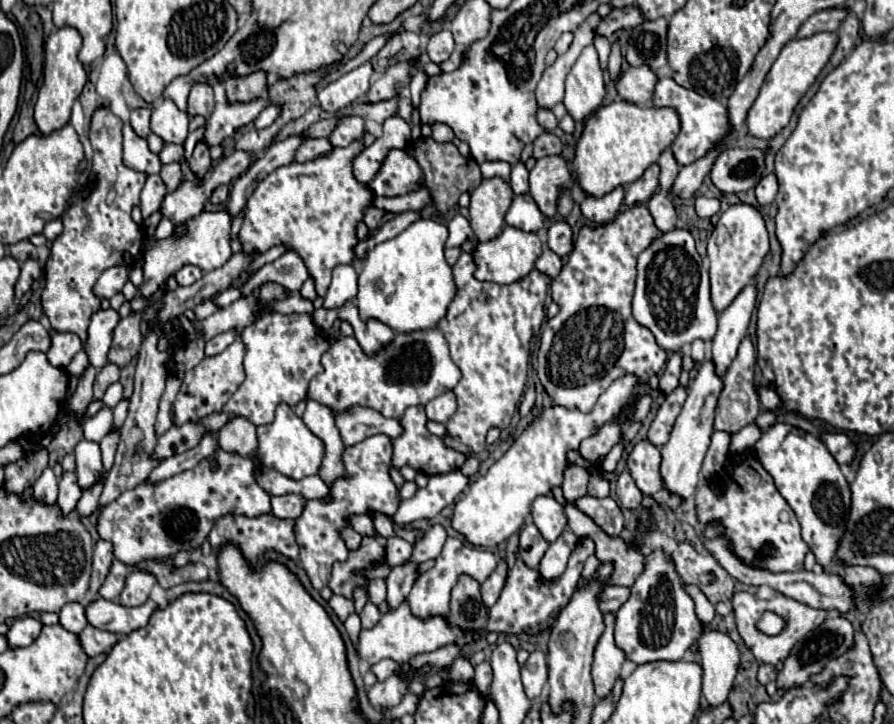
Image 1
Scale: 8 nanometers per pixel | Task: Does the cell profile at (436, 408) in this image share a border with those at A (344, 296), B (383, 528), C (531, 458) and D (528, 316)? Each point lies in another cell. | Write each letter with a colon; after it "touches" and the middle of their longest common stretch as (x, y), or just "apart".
A: apart
B: apart
C: apart
D: touches (456, 407)

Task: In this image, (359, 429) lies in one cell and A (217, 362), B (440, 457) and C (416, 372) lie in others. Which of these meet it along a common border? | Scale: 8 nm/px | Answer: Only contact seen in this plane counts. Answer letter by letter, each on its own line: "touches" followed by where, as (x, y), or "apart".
A: apart
B: touches (400, 429)
C: touches (371, 408)

